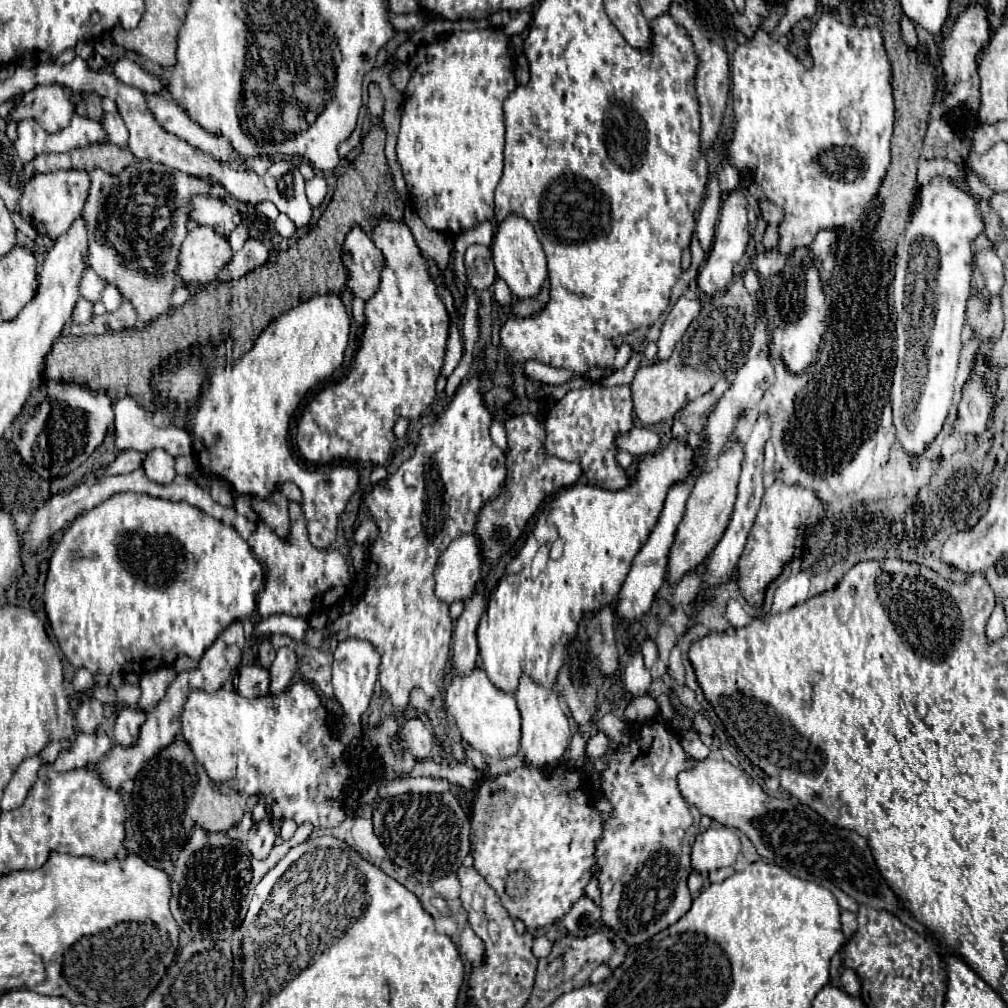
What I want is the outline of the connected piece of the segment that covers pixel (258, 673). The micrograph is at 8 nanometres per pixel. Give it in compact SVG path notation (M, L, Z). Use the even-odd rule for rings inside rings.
M248 665L234 677L234 687L242 697L260 697L268 693L270 673L258 665Z

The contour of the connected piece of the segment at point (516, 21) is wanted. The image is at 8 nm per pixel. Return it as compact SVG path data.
M520 13L518 17L510 19L508 25L504 25L502 31L504 31L508 37L512 37L512 35L516 35L516 33L522 33L524 27L528 25L528 21L530 21L530 15L528 15L528 13Z

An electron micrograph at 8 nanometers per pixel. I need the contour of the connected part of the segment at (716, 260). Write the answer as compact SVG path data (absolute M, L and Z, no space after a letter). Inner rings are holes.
M732 191L728 195L728 199L722 203L712 251L708 253L704 265L700 267L700 273L698 273L698 287L702 293L716 295L728 287L728 283L732 281L732 269L742 259L748 239L750 239L750 235L748 235L748 217L746 217L746 197L738 191Z

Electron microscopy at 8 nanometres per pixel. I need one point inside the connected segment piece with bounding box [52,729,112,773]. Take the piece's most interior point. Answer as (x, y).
(86, 750)

